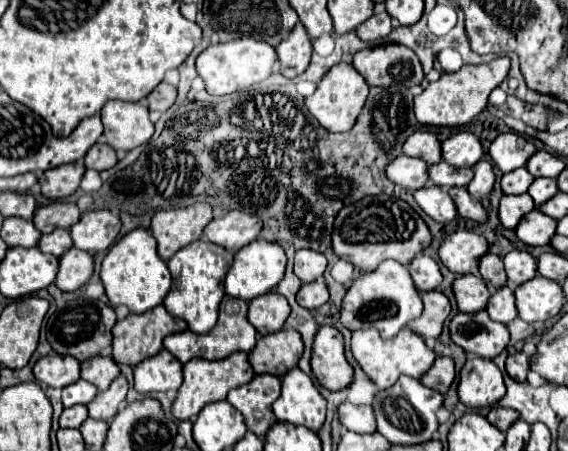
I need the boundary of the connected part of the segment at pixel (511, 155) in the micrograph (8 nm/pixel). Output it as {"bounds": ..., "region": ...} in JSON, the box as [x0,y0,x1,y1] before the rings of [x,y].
{"bounds":[489,132,537,172],"region":[[[509,132],[509,134],[499,134],[491,142],[489,156],[501,172],[511,172],[519,166],[525,166],[525,162],[535,150],[537,148],[527,138],[523,138],[521,134]]]}

